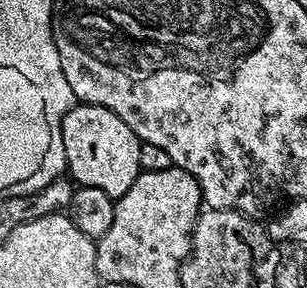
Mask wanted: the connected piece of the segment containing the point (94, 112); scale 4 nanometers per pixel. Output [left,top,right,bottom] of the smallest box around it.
[61,104,143,199]

